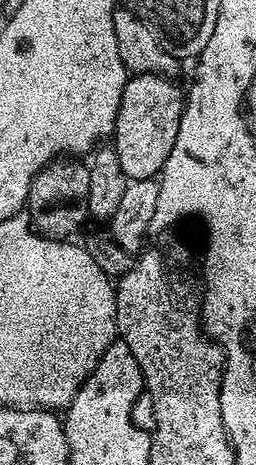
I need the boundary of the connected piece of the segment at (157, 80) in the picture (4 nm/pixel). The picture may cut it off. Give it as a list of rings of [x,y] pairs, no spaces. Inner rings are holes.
[[[136,74],[127,77],[119,112],[116,114],[112,147],[116,152],[117,159],[120,160],[124,176],[129,180],[157,179],[162,173],[164,164],[172,152],[172,144],[176,144],[176,136],[180,132],[182,123],[184,90],[183,87],[181,90],[176,83],[174,78],[165,78],[163,74]]]

